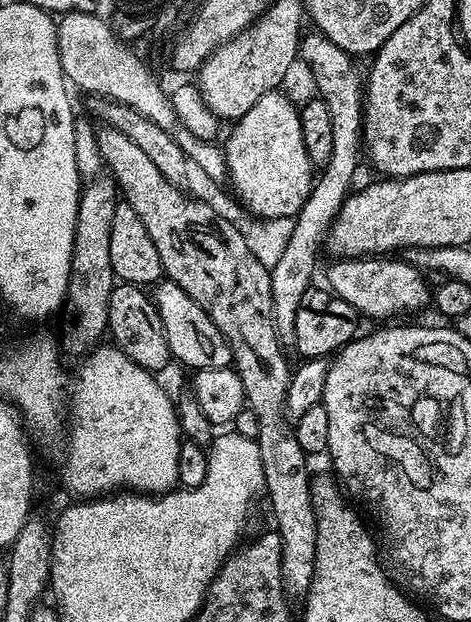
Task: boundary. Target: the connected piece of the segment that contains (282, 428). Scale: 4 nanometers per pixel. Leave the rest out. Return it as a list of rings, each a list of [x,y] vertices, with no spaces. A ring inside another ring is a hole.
[[[108,126],[96,129],[97,154],[102,165],[105,164],[108,175],[117,185],[120,199],[139,214],[143,226],[147,226],[147,234],[151,234],[151,242],[155,242],[155,250],[159,250],[161,267],[168,279],[175,281],[198,306],[207,313],[211,322],[219,326],[223,338],[229,343],[233,355],[232,367],[236,368],[239,378],[243,382],[245,403],[251,410],[255,410],[255,418],[259,418],[259,434],[257,445],[261,451],[263,462],[263,478],[265,479],[264,495],[269,496],[269,508],[277,519],[275,531],[283,542],[283,586],[285,595],[290,601],[297,602],[309,595],[309,587],[313,581],[315,570],[315,550],[317,549],[317,515],[313,509],[313,489],[311,487],[311,472],[305,469],[307,457],[303,450],[299,450],[299,442],[291,434],[290,425],[285,415],[285,399],[289,386],[291,363],[281,346],[281,339],[277,336],[273,321],[273,307],[271,306],[271,278],[269,269],[247,250],[243,237],[235,228],[228,215],[220,216],[209,204],[188,196],[178,185],[173,184],[159,169],[155,162],[127,138],[119,130]]]

